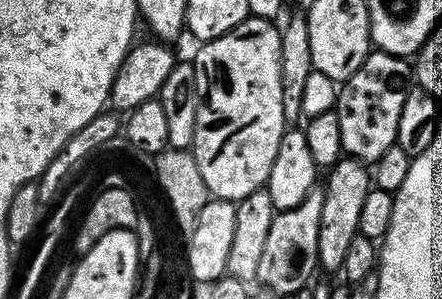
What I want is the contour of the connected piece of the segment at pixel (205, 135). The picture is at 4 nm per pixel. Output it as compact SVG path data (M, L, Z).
M248 17L240 24L236 24L236 28L232 28L232 32L228 32L224 36L220 36L211 42L203 42L197 48L198 51L192 55L194 64L194 93L196 95L196 105L194 107L194 132L192 141L192 153L194 162L198 165L198 171L202 177L202 186L211 190L214 198L224 198L227 202L238 203L241 198L248 196L252 192L263 189L269 183L270 174L274 171L274 161L278 155L280 144L284 141L282 134L288 129L288 123L284 116L284 100L280 96L280 40L282 39L282 31L269 18Z

